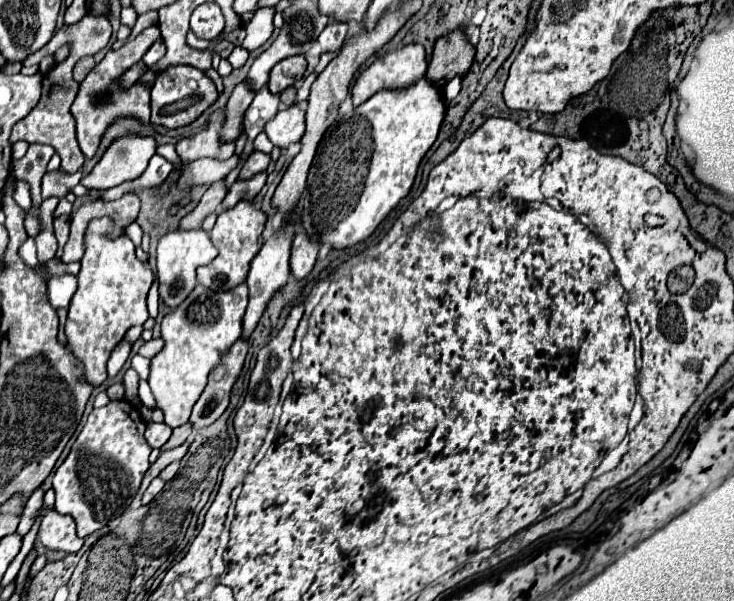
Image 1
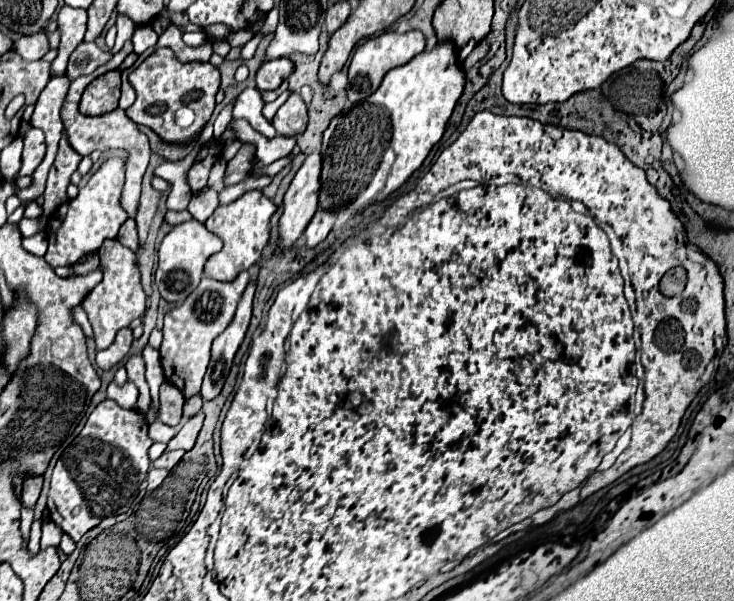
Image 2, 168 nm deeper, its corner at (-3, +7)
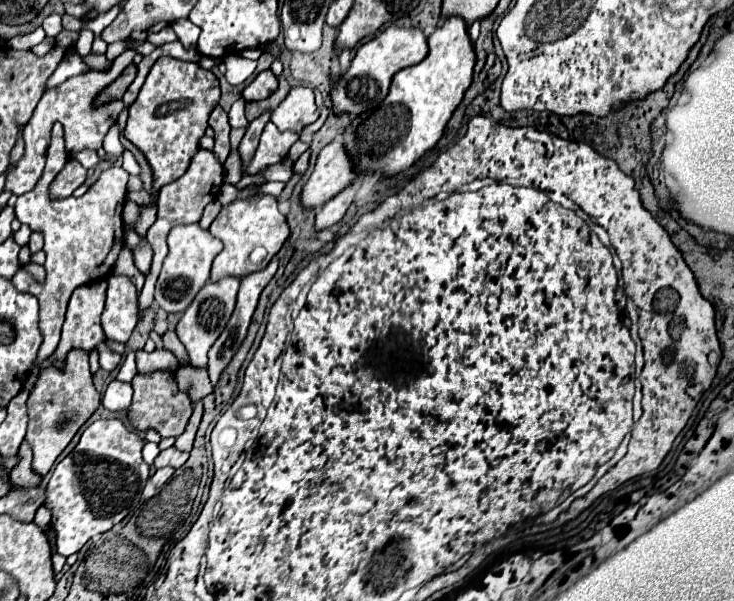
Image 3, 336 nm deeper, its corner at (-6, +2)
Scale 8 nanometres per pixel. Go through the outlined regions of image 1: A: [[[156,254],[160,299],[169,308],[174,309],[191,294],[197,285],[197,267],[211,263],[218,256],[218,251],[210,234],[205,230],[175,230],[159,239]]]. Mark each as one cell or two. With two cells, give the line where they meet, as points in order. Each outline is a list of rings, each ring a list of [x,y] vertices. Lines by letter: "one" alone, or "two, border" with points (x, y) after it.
A: one

